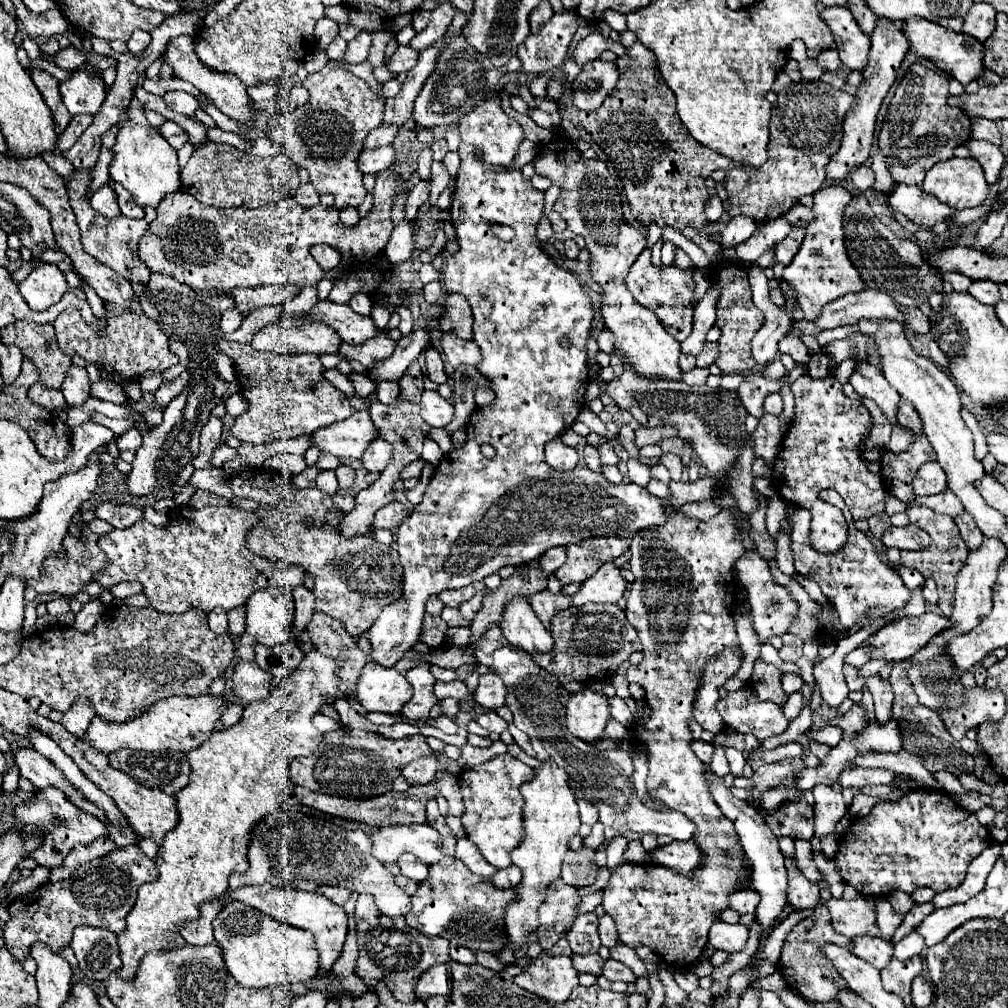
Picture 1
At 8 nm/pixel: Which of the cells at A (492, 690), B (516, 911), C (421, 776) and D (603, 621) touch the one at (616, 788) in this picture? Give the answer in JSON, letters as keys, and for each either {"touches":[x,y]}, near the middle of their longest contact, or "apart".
{"A":{"touches":[504,685]},"B":{"touches":[566,773]},"C":"apart","D":{"touches":[545,669]}}

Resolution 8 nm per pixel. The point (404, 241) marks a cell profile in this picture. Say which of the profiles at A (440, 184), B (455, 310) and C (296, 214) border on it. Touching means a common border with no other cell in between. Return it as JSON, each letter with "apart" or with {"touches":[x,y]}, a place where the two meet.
{"A":"apart","B":"apart","C":{"touches":[391,217]}}

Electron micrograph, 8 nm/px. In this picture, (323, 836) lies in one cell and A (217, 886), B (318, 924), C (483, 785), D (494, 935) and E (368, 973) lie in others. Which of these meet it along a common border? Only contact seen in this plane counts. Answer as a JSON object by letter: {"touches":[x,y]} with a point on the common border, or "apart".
{"A":{"touches":[248,846]},"B":{"touches":[273,886]},"C":"apart","D":{"touches":[409,907]},"E":{"touches":[376,904]}}

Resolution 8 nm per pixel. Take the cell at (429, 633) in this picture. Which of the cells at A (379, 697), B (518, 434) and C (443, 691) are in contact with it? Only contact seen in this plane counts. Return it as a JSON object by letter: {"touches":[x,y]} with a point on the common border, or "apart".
{"A":"apart","B":{"touches":[421,625]},"C":"apart"}

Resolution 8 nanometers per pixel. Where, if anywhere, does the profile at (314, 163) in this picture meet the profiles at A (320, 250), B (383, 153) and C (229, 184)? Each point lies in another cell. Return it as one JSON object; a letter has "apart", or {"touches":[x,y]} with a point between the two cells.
{"A":"apart","B":{"touches":[357,165]},"C":{"touches":[290,159]}}

